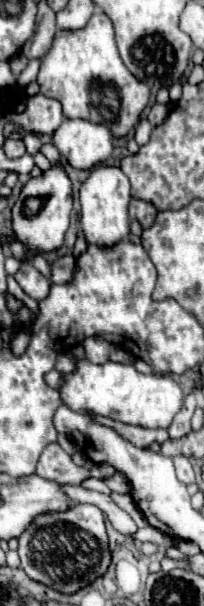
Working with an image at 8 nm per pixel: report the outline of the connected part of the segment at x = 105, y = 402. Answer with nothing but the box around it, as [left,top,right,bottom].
[58,358,182,428]

